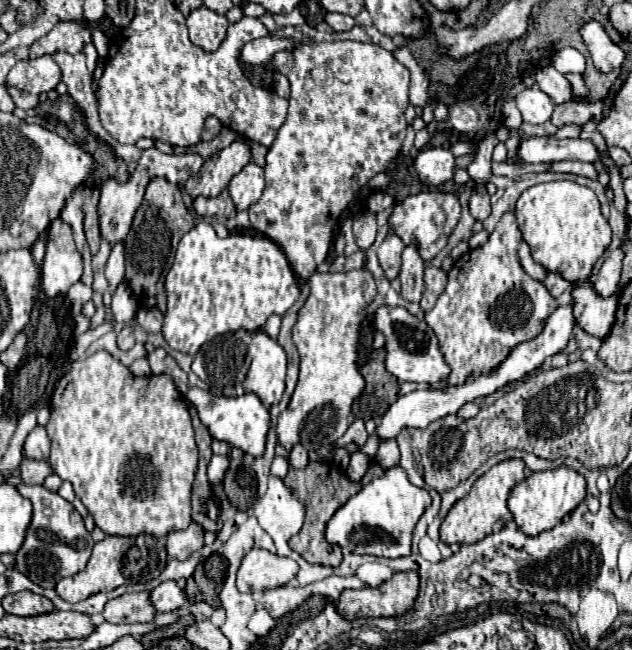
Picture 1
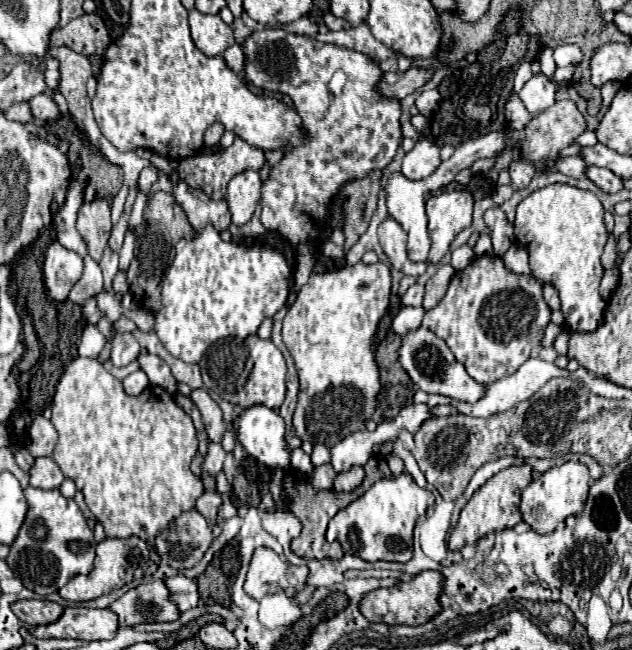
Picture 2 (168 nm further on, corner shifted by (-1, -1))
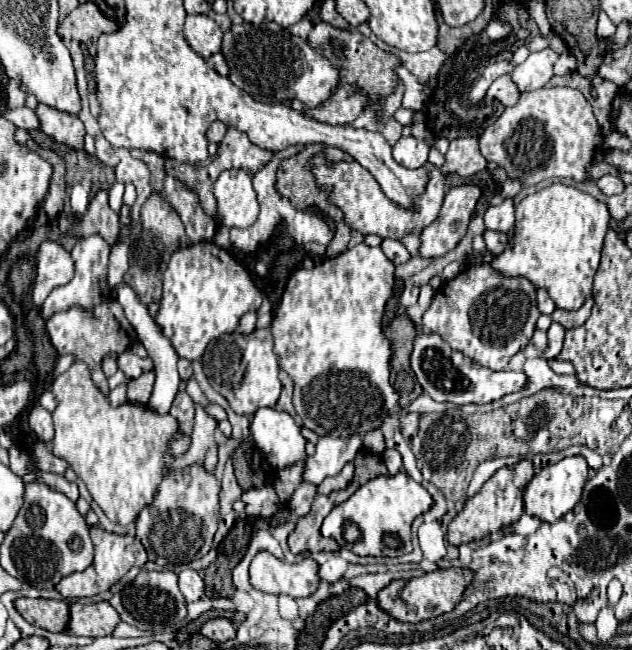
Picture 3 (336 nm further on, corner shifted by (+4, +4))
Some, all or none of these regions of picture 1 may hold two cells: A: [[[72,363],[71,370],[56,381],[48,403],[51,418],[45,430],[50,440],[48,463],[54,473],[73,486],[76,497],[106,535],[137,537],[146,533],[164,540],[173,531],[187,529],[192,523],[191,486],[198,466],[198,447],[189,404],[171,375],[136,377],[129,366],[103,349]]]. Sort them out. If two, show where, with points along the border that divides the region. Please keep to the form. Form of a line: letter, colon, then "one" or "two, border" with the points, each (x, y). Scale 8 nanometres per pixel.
A: one

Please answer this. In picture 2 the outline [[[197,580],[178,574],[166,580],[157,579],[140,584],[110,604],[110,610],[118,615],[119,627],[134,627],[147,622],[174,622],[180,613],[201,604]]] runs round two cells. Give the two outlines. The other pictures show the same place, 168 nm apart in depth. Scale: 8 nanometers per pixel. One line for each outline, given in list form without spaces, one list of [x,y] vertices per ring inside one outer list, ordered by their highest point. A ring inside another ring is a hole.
[[[178,574],[165,580],[166,586],[171,595],[172,601],[177,604],[180,613],[186,612],[201,604],[198,594],[197,580]]]
[[[162,579],[128,590],[109,606],[118,615],[119,627],[134,627],[147,622],[174,622],[181,615]]]

